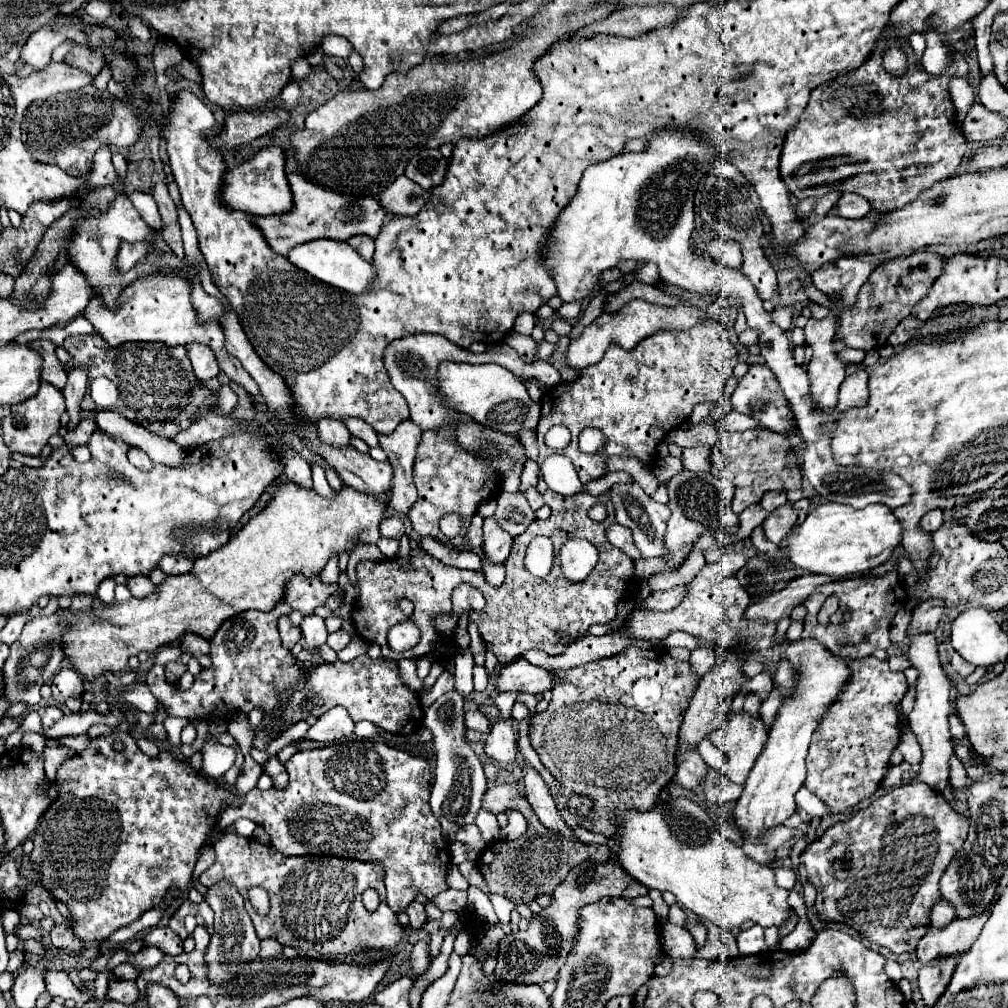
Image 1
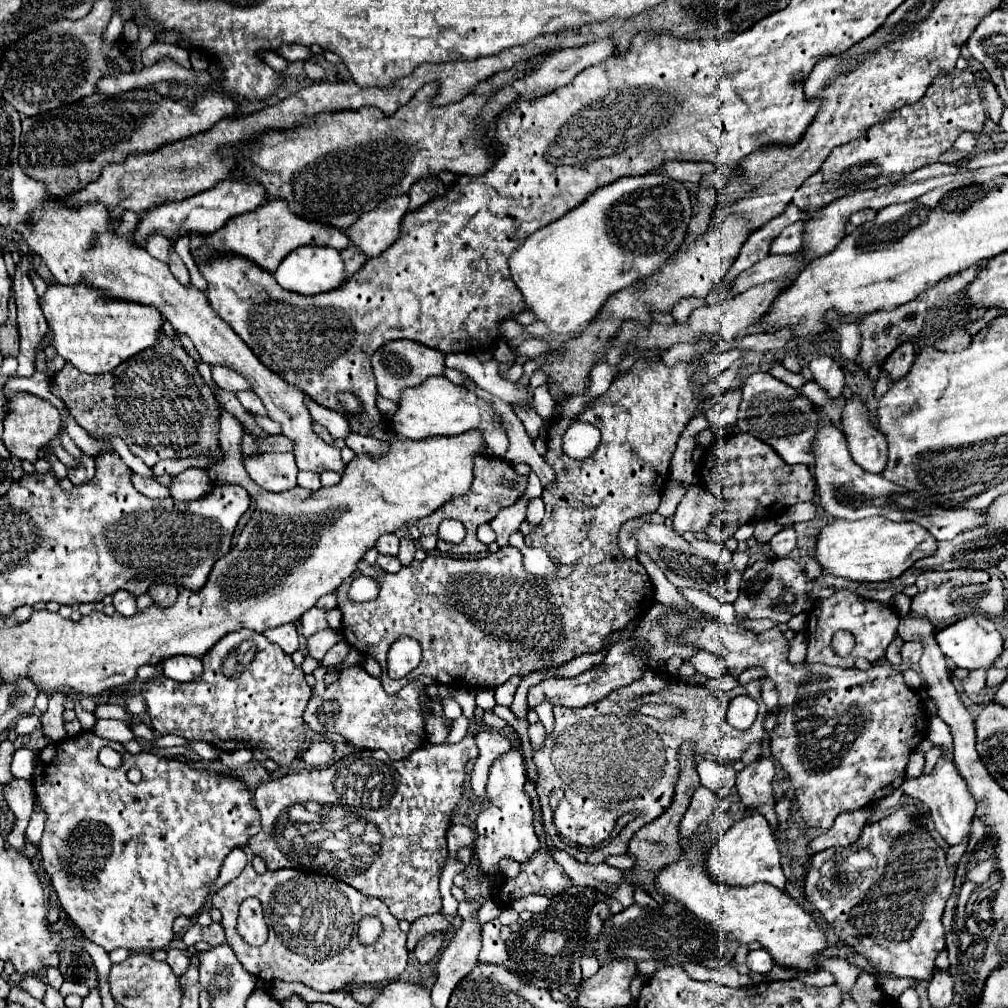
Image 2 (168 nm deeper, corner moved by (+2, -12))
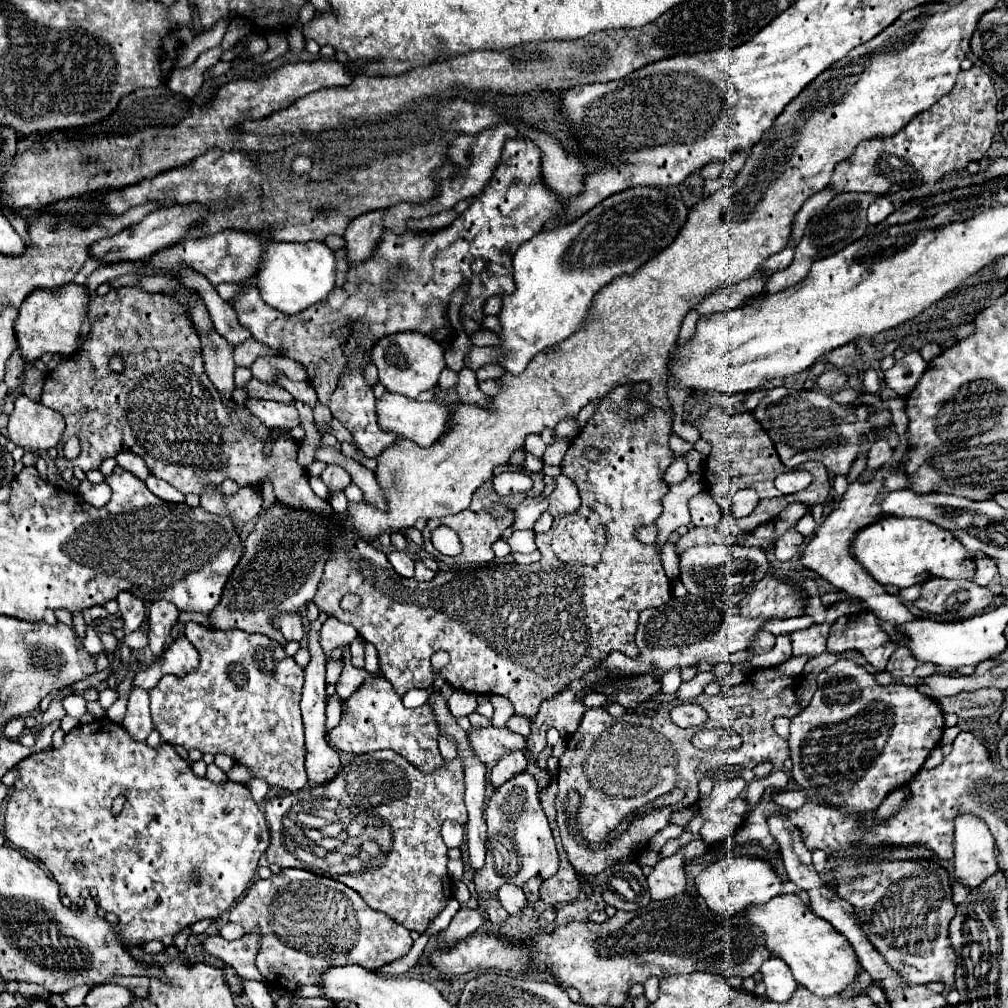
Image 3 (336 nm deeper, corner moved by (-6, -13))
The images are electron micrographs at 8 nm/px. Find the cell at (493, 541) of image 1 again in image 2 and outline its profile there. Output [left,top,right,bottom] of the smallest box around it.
[489,498,527,546]

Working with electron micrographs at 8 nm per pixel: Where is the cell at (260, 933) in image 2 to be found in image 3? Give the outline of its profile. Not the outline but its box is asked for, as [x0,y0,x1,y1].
[203,935,267,985]

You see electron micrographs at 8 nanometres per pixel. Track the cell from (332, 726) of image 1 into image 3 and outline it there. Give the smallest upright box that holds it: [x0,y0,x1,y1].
[301,611,341,783]

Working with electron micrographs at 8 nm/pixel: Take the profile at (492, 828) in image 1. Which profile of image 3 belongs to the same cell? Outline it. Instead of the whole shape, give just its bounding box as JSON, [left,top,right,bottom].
[491,751,527,788]

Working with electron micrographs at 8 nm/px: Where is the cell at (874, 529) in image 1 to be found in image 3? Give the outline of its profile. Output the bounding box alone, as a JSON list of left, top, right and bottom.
[851,517,977,589]

